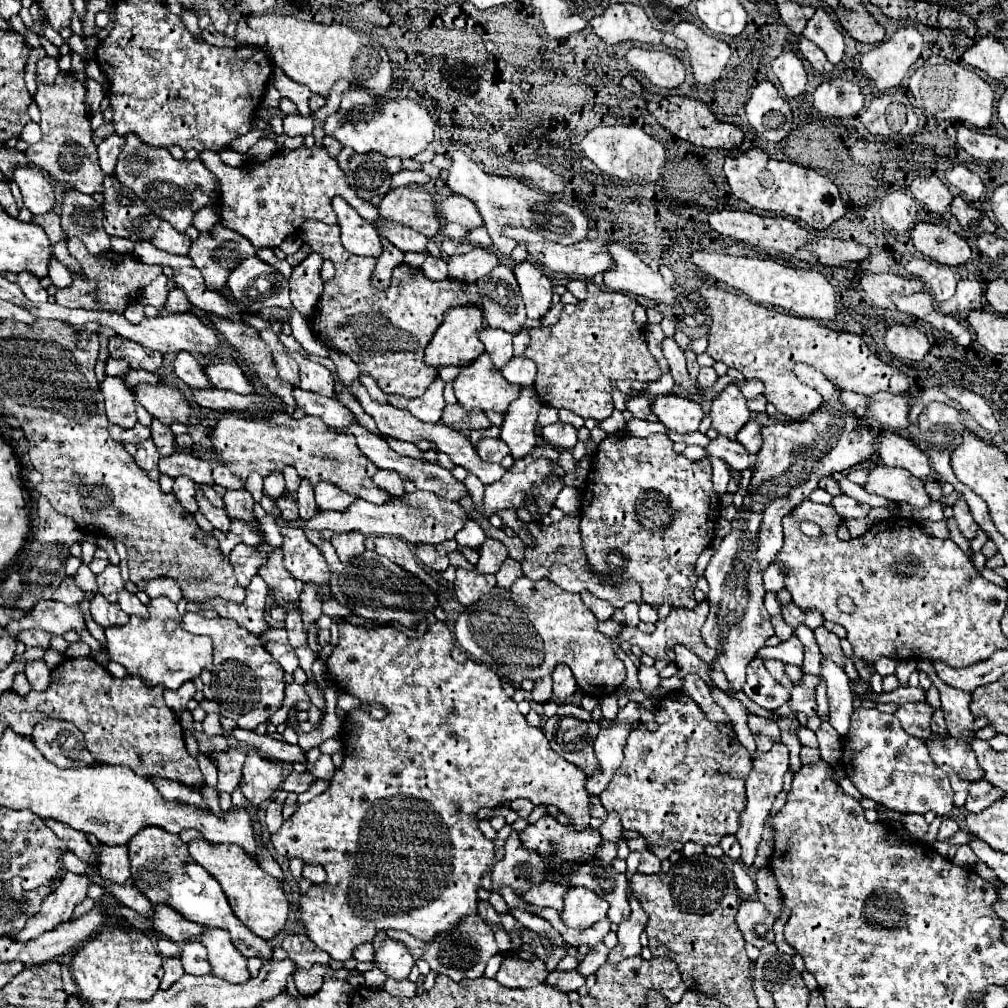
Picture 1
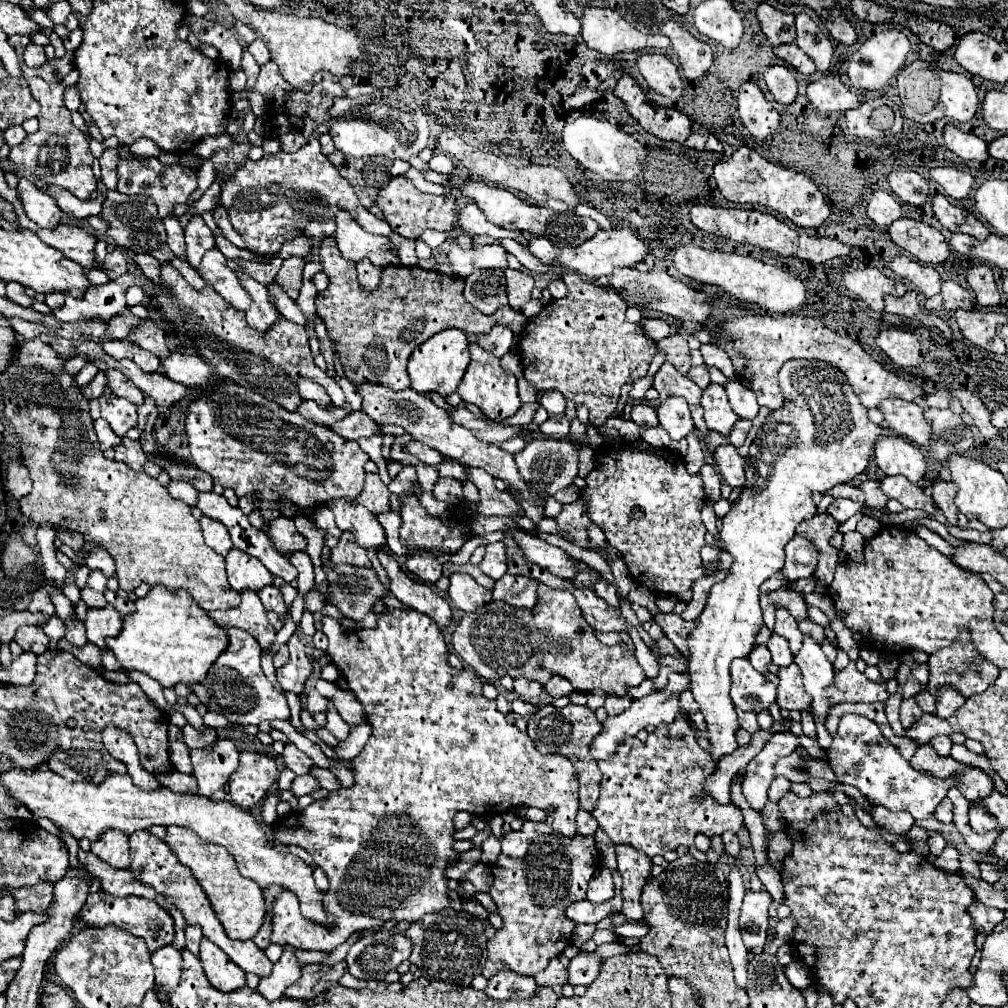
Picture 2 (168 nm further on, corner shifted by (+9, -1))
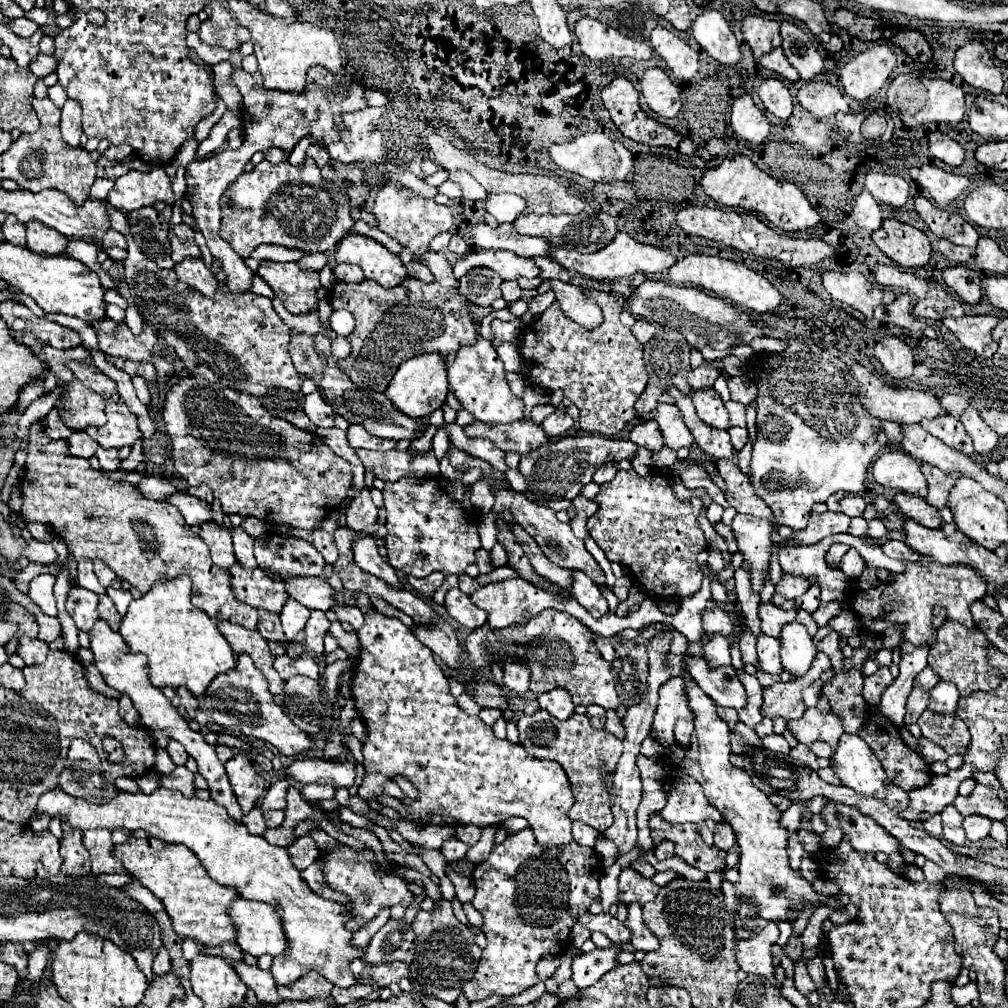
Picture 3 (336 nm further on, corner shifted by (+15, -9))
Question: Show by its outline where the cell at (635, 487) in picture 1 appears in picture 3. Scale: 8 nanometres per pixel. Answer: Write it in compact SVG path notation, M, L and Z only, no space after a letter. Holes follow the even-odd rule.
M630 469L618 471L612 481L600 485L594 501L598 511L586 523L588 533L610 561L628 569L638 589L648 597L688 599L698 593L702 573L696 555L706 547L698 525L700 499L678 499L670 481L660 471L642 477Z

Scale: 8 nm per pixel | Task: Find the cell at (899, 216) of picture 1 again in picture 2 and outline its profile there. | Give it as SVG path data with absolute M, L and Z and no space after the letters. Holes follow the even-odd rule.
M874 191L872 199L866 207L866 213L880 227L888 227L892 221L902 217L900 203L886 191Z

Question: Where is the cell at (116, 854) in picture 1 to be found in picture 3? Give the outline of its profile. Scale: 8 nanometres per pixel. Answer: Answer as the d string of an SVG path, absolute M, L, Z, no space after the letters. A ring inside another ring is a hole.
M88 829L84 831L84 845L90 851L92 857L92 873L124 873L124 867L120 867L120 859L112 855L114 843L112 833L108 829Z

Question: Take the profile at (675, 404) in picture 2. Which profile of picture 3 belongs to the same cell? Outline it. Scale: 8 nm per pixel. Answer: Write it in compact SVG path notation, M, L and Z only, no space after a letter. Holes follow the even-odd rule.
M662 403L658 405L656 409L656 423L662 431L662 437L664 437L664 443L670 447L670 449L680 449L680 447L690 447L694 443L694 437L692 433L686 429L684 421L682 421L682 415L680 415L680 409L672 403Z

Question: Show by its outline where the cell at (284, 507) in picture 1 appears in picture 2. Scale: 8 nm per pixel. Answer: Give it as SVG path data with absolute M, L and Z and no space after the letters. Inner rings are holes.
M276 517L270 523L268 537L272 539L274 547L280 553L294 553L294 551L306 551L306 537L298 533L294 527L294 521L288 517Z

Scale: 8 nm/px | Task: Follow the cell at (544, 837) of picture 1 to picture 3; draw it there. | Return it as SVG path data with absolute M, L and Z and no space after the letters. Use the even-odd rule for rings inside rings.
M524 829L506 837L504 843L496 845L486 861L476 865L472 879L476 895L472 905L484 915L482 931L488 939L488 945L482 949L482 957L476 969L476 975L462 987L462 993L470 1001L482 1001L492 993L498 995L518 995L524 989L538 983L536 963L546 955L560 955L564 945L568 945L568 935L572 925L580 915L588 911L592 901L600 895L598 881L602 869L598 853L592 847L582 847L578 843L568 843L560 849L540 847L532 829Z

